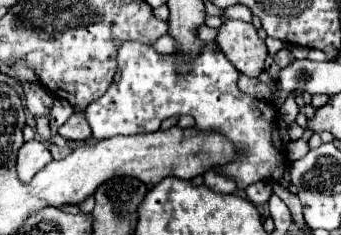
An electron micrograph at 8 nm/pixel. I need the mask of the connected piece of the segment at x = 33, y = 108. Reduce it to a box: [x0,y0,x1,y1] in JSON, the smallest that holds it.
[21,81,55,115]

